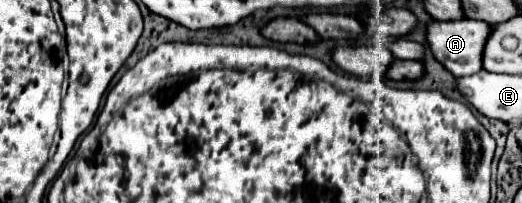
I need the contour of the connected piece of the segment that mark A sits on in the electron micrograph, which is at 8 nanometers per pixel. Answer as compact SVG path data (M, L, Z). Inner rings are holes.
M464 18L462 22L432 22L428 26L428 42L430 50L436 56L436 60L448 68L456 78L472 76L482 70L482 56L484 56L484 46L492 34L492 26L480 20L470 20Z

